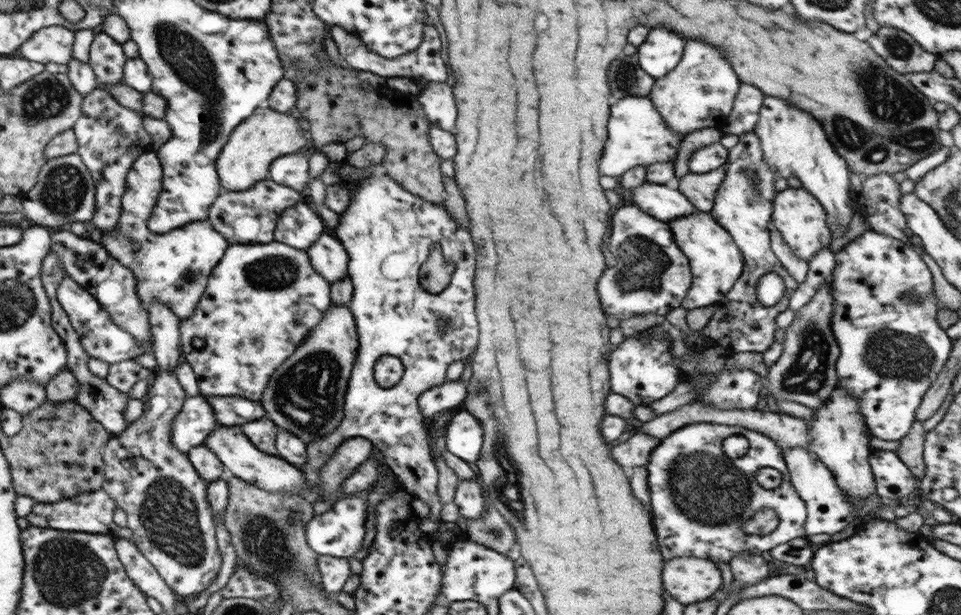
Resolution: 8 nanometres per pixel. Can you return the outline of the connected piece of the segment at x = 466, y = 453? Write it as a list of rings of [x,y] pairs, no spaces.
[[[465,410],[449,417],[442,430],[446,438],[446,449],[474,465],[483,448],[483,431],[480,421]]]

